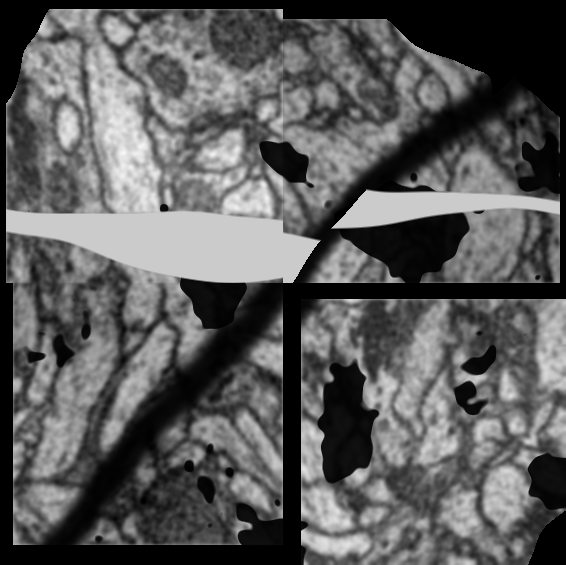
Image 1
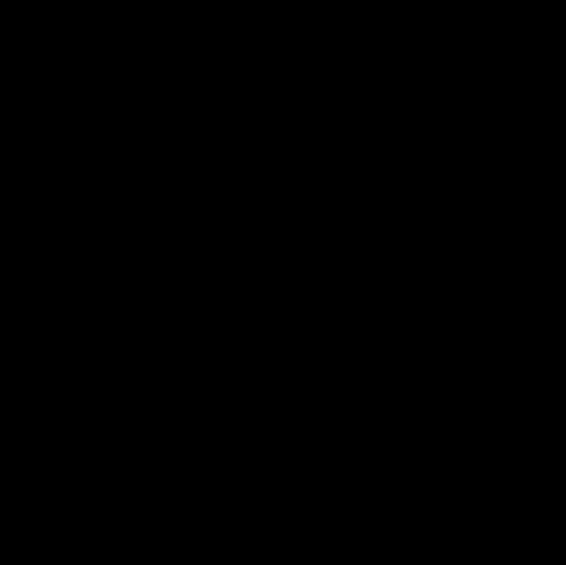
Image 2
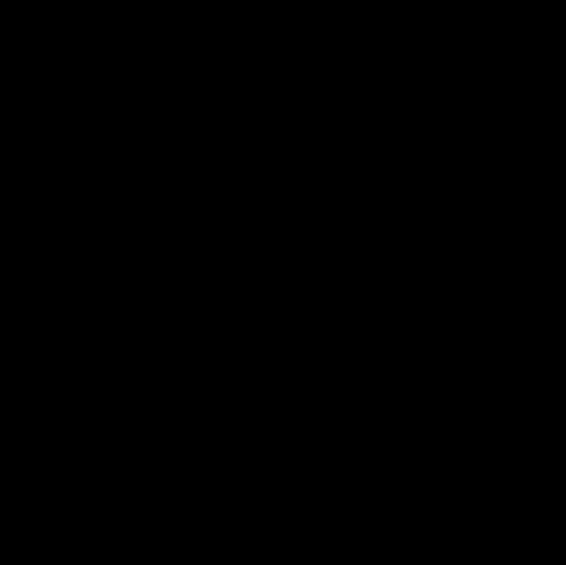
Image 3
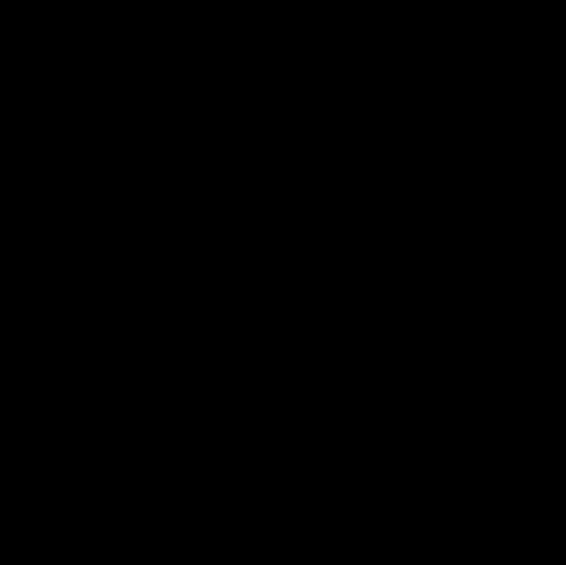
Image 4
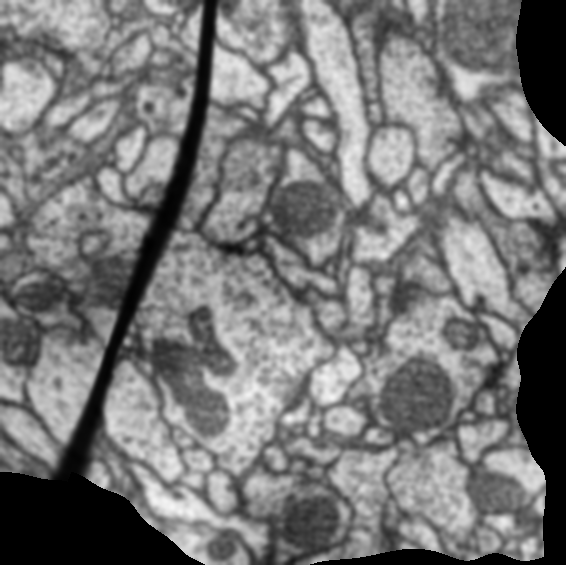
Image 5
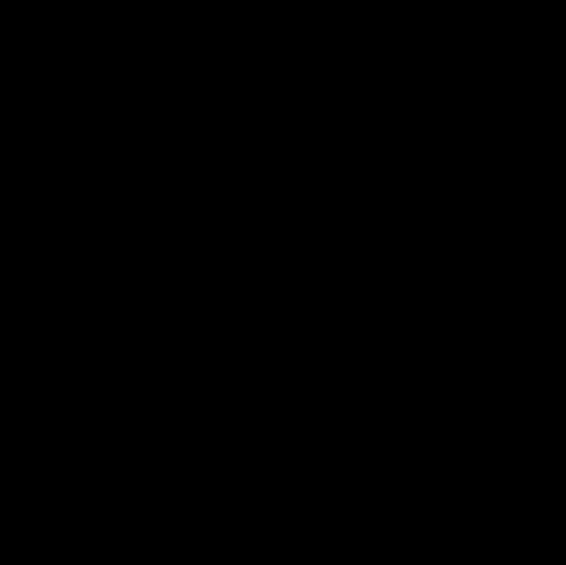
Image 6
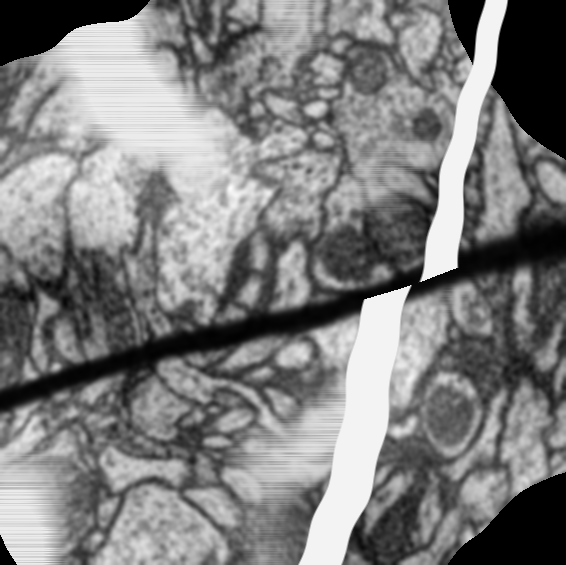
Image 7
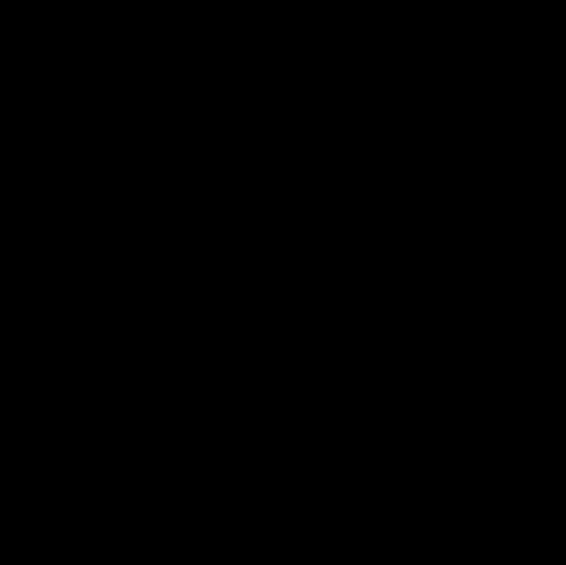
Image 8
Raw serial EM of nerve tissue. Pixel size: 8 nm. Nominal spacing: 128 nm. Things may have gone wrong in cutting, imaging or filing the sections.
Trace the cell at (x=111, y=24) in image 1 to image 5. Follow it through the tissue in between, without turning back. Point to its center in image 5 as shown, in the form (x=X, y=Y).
(x=503, y=336)

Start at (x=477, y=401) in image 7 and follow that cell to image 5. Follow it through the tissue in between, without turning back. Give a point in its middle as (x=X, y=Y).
(x=291, y=76)

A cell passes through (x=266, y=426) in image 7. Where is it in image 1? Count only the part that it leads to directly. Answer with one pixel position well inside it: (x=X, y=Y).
(x=316, y=450)

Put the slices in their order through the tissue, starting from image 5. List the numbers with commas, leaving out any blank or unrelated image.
5, 1, 7

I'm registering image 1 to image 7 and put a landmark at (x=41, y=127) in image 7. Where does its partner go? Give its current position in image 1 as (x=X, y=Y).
(x=491, y=143)

